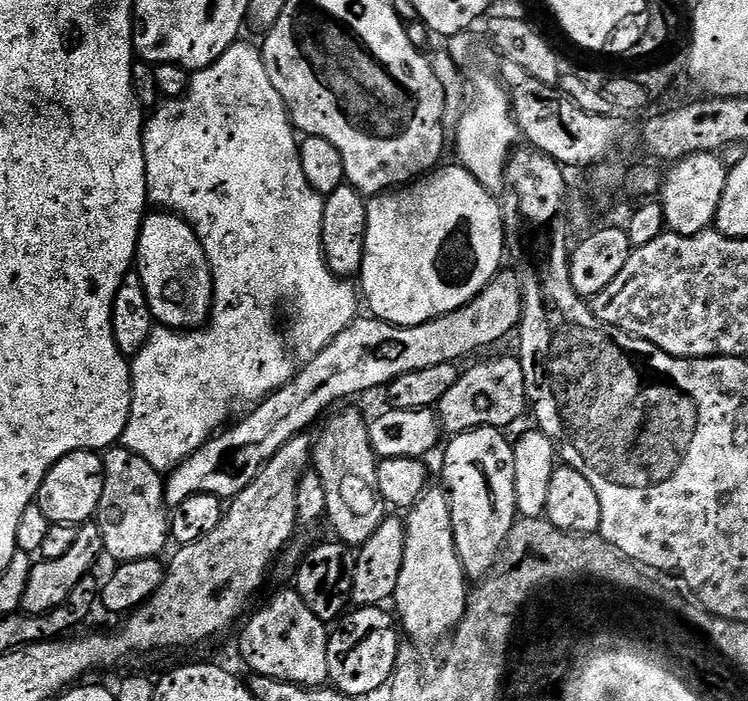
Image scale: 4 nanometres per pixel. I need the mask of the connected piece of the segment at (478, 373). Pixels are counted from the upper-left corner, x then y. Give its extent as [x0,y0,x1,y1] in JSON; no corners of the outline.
[438,355,529,433]

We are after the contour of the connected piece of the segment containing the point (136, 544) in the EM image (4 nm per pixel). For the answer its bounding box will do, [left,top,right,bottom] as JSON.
[94,446,170,561]

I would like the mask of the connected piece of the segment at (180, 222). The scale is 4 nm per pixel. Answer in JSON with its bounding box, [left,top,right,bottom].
[134,210,212,330]

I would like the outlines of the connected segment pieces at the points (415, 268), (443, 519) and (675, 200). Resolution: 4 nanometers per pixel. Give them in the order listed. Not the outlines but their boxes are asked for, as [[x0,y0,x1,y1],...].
[[358,166,506,326],[394,486,470,645],[658,152,730,236]]

